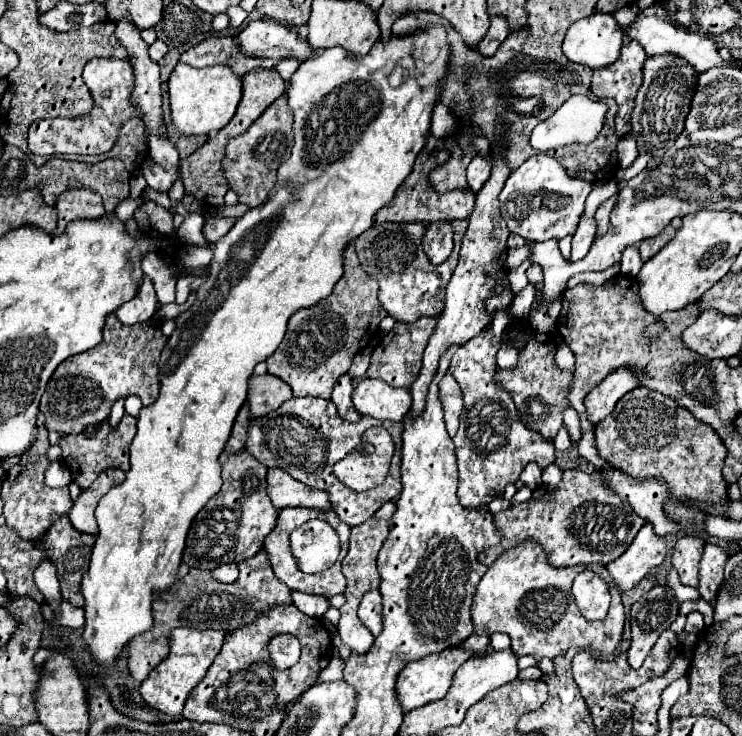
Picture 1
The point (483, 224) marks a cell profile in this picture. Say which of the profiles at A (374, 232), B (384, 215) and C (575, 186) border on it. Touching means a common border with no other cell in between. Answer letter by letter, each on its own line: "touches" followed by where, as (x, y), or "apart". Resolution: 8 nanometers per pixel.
A: touches (448, 281)
B: touches (474, 205)
C: touches (499, 203)

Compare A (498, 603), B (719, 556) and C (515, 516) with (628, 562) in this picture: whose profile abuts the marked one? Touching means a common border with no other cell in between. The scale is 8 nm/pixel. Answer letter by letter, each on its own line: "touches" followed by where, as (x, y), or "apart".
A: touches (611, 581)
B: apart
C: touches (627, 547)

